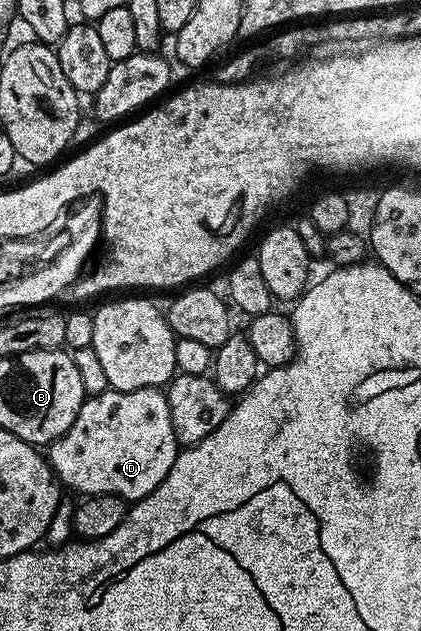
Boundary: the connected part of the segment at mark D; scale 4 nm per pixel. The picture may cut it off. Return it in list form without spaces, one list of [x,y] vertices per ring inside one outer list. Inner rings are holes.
[[[143,388],[129,392],[107,390],[97,396],[88,396],[78,410],[78,418],[62,434],[47,445],[46,455],[49,464],[56,472],[56,479],[69,493],[85,496],[114,494],[125,502],[135,502],[143,496],[149,496],[170,474],[178,455],[178,445],[174,426],[170,422],[168,397],[160,388]]]

